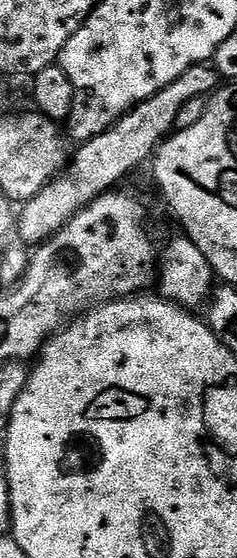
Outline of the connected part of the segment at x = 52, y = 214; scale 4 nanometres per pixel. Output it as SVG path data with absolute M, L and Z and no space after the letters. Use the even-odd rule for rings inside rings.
M193 65L167 87L159 90L151 99L139 103L123 114L107 131L96 133L90 141L76 146L67 168L30 201L22 204L17 218L18 231L26 243L44 243L53 237L76 215L91 204L96 197L110 192L128 173L148 162L157 152L157 146L173 130L175 115L187 100L212 94L221 83L220 74L210 65Z

